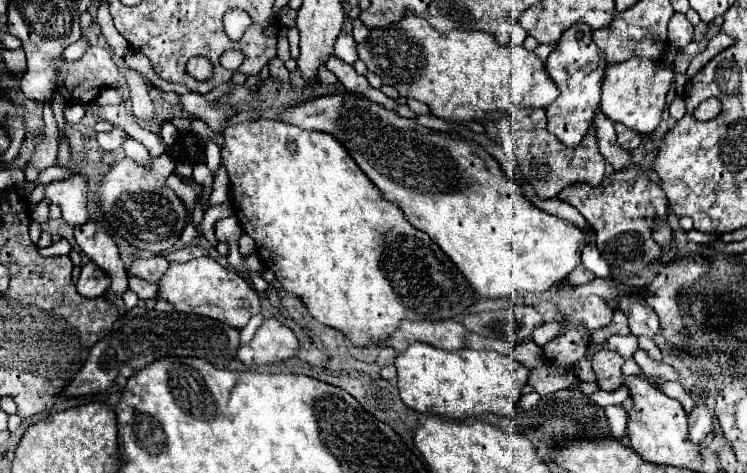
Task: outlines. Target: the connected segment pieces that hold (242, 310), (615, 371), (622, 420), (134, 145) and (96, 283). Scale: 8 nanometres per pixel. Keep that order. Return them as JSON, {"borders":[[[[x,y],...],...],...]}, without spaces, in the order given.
{"borders":[[[[211,257],[191,259],[187,263],[171,263],[169,271],[159,281],[159,289],[159,297],[173,303],[177,311],[213,317],[237,329],[243,329],[253,315],[261,313],[261,301],[255,289],[241,275],[223,267]]],[[[597,351],[593,355],[593,373],[597,379],[599,389],[603,391],[617,391],[621,387],[621,365],[623,357],[615,351]]],[[[613,404],[605,408],[605,415],[613,436],[621,440],[627,437],[627,422],[628,416],[622,404]]],[[[127,139],[125,143],[123,143],[123,151],[125,151],[125,155],[127,157],[131,157],[131,159],[135,159],[137,163],[145,163],[149,157],[149,151],[139,143],[139,141],[135,141],[135,139]]],[[[89,261],[87,265],[81,267],[81,275],[79,275],[79,281],[77,281],[77,291],[83,295],[83,297],[89,297],[89,299],[95,299],[95,297],[101,297],[109,287],[109,275],[103,273],[93,261]]]]}

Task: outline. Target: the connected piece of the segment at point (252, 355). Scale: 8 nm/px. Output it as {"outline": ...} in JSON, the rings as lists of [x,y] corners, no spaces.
{"outline":[[[267,319],[257,329],[253,341],[239,349],[237,357],[245,365],[271,365],[279,361],[293,359],[299,351],[299,341],[295,333],[281,325],[277,319]]]}

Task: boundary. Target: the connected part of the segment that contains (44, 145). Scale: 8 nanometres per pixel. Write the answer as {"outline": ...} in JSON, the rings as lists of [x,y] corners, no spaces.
{"outline":[[[51,99],[45,105],[43,111],[43,119],[45,119],[45,137],[43,141],[37,145],[37,151],[33,155],[33,159],[29,161],[29,167],[25,171],[25,179],[27,181],[35,181],[39,171],[45,167],[51,167],[57,159],[57,145],[59,145],[59,137],[57,137],[57,125],[55,125],[55,117],[53,117],[53,109],[51,109]]]}

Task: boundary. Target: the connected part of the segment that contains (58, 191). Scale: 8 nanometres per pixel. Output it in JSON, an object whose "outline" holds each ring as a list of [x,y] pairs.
{"outline":[[[75,173],[65,181],[53,181],[45,185],[45,203],[55,203],[63,211],[63,219],[71,225],[83,225],[89,219],[87,209],[87,175]]]}

